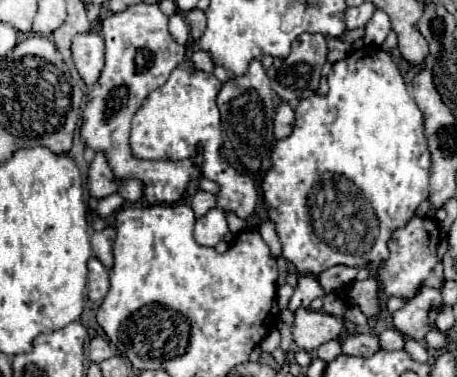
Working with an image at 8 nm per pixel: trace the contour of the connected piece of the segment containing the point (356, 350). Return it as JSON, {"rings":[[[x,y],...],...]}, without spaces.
{"rings":[[[349,335],[342,341],[341,349],[344,355],[372,357],[380,349],[380,345],[378,345],[378,337],[374,335]]]}

